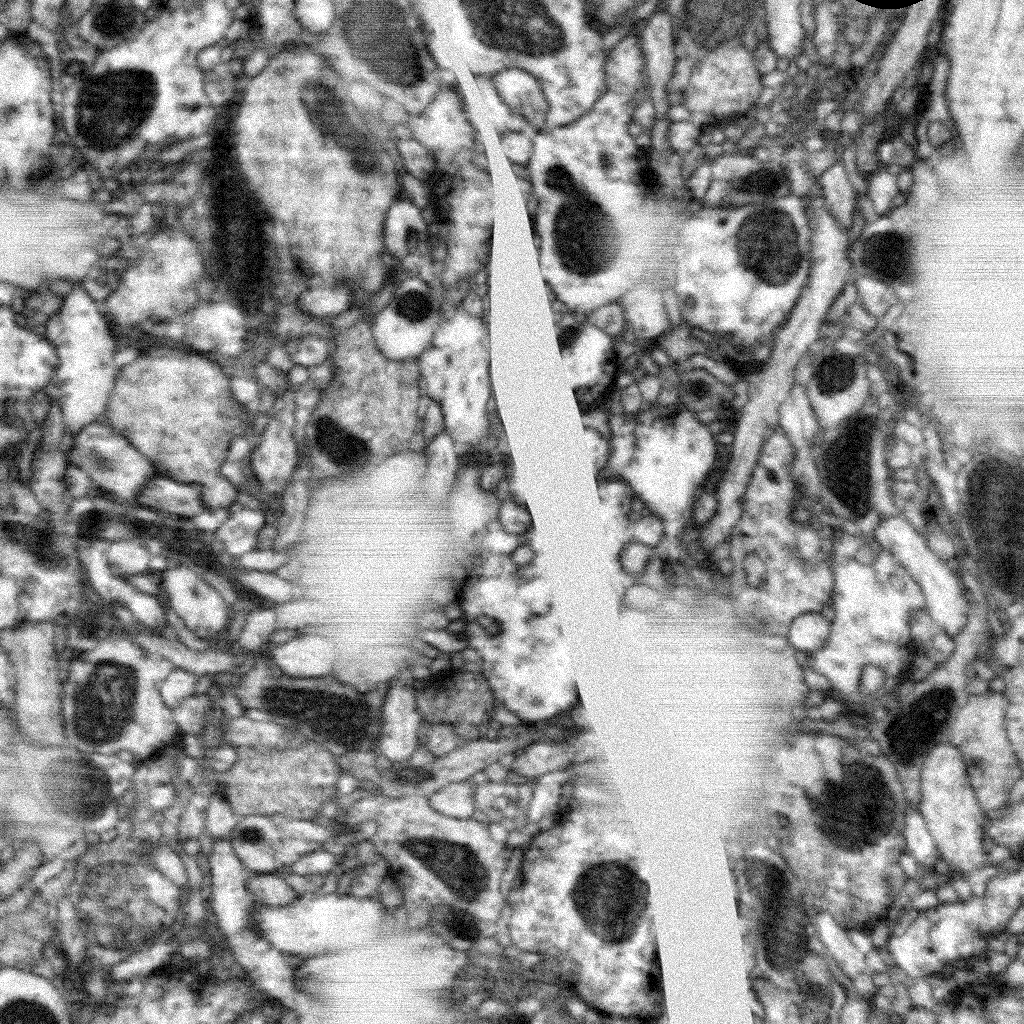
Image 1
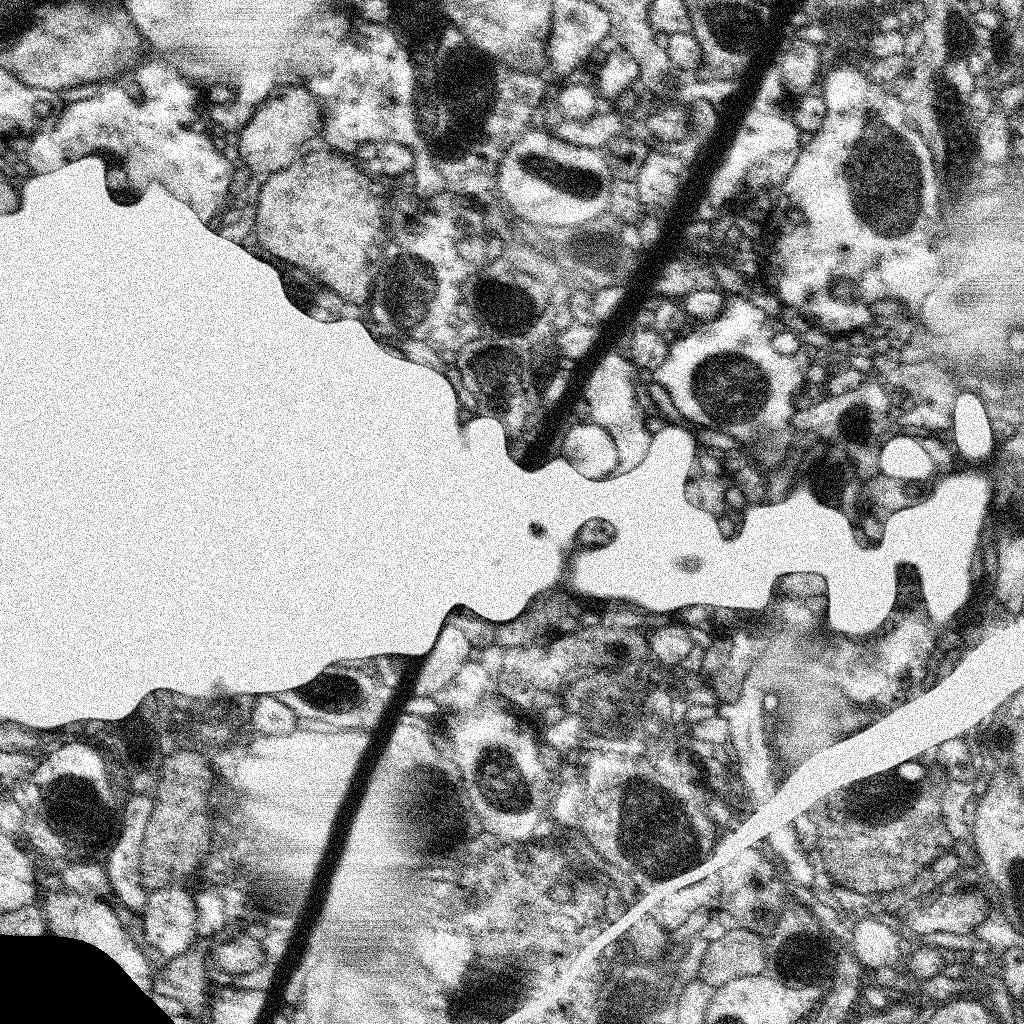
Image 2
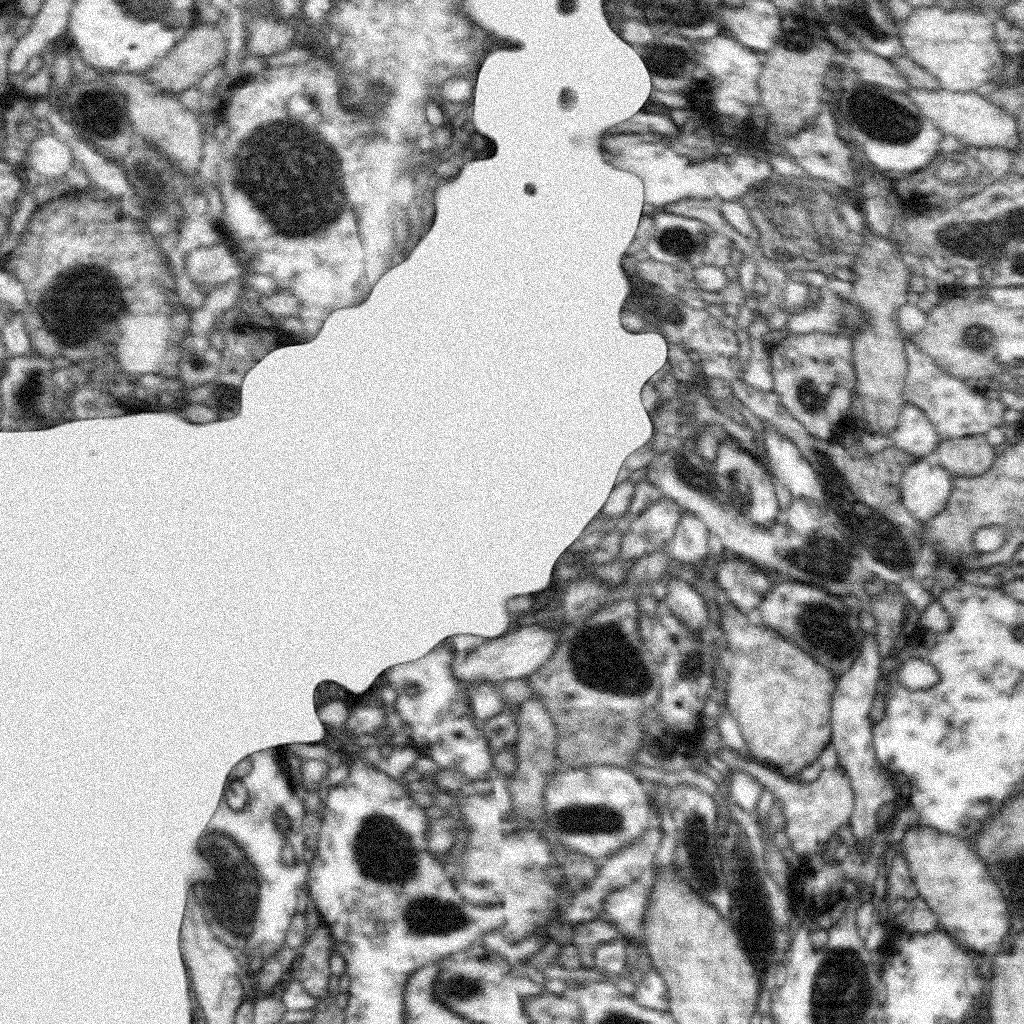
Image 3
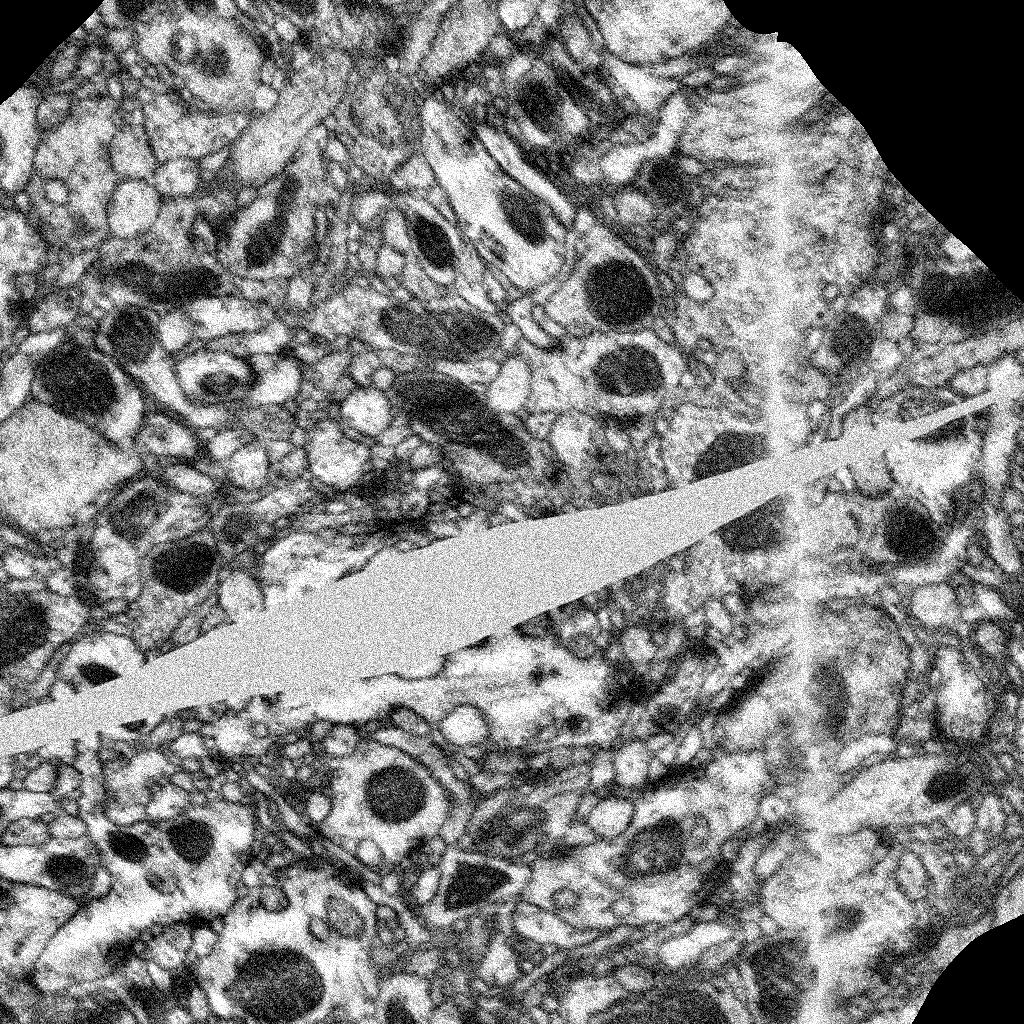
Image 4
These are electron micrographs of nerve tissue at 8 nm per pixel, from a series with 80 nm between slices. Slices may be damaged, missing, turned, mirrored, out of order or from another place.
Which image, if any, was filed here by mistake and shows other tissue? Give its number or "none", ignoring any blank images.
none

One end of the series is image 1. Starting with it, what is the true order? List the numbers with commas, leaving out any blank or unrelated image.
1, 3, 4, 2

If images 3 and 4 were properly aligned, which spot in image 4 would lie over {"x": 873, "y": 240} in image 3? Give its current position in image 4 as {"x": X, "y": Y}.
{"x": 337, "y": 65}

